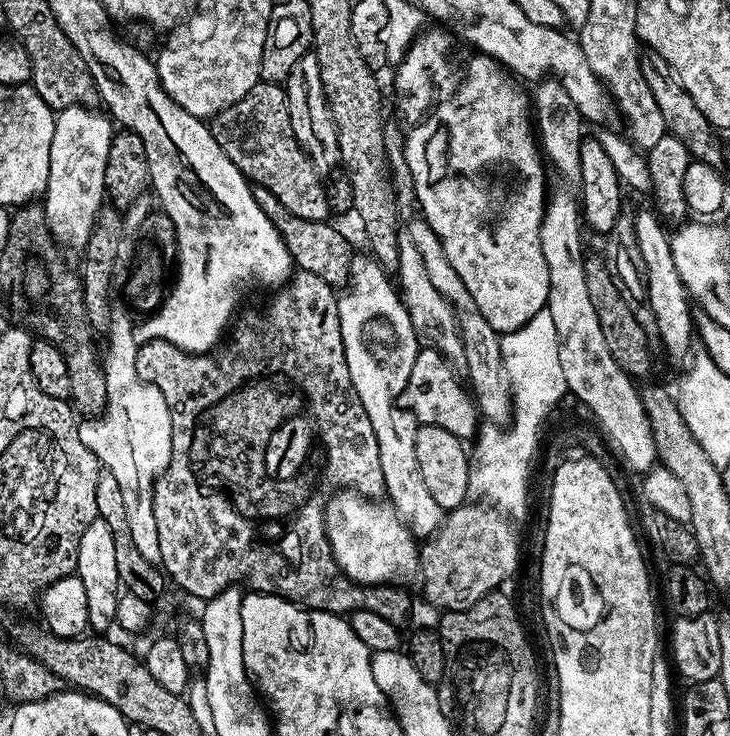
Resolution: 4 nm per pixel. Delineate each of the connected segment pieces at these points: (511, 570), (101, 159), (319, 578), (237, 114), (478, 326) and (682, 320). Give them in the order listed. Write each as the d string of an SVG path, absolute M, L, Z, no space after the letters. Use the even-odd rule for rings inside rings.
M465 502L457 508L451 509L445 516L446 520L441 521L440 527L433 533L430 539L427 539L420 548L420 571L418 573L420 583L422 582L422 592L425 600L432 606L440 608L439 610L447 610L457 612L458 610L469 609L474 606L475 602L480 601L488 592L497 591L506 580L510 579L516 572L520 562L520 546L518 538L513 530L513 523L508 520L503 513L497 511L496 508L490 507L489 504L481 504L479 502Z
M75 104L59 109L55 113L54 142L50 142L50 174L42 197L42 207L48 218L52 237L61 245L69 244L77 250L83 249L91 232L96 229L101 208L106 204L106 162L110 158L114 124L103 111L95 112L92 106Z
M297 271L275 293L276 296L261 312L248 312L244 317L231 325L230 335L226 343L219 349L220 357L215 360L212 354L197 354L183 352L165 340L145 340L136 349L136 365L138 378L142 382L158 386L162 390L162 398L166 398L166 406L170 410L172 419L172 457L166 466L163 476L156 481L156 490L152 494L154 502L154 518L158 518L158 550L160 551L160 564L166 573L167 579L172 580L184 592L197 596L200 602L213 600L222 590L236 585L249 584L247 587L253 592L265 592L267 596L281 596L284 600L291 600L301 608L311 608L317 612L335 612L337 614L351 614L360 609L368 609L374 614L381 615L386 622L392 623L396 628L403 629L404 623L412 616L412 600L404 593L400 586L365 586L355 584L353 580L341 572L332 556L332 547L328 541L328 534L324 530L324 506L330 497L341 490L355 490L362 496L376 498L384 492L384 479L382 478L382 462L378 458L378 438L374 434L374 426L370 426L370 418L366 418L366 410L349 382L346 358L344 357L344 343L340 329L340 315L338 314L338 292L333 285L326 283L318 274ZM326 420L334 422L330 426L330 442L338 440L340 444L348 446L326 446L326 458L292 458L292 448L308 448L308 444L322 444L322 424ZM306 538L312 540L312 552L272 552L260 548L294 548L306 546Z
M279 83L255 84L246 98L226 106L211 117L210 127L214 142L222 146L226 158L238 166L245 180L255 187L270 190L270 194L274 194L274 198L278 198L278 202L282 202L290 214L298 214L298 218L329 219L325 181L294 138L288 94Z
M423 218L407 221L406 235L418 246L418 254L422 254L422 263L426 265L426 274L430 274L430 282L434 282L438 294L450 302L456 315L458 330L462 338L462 347L466 349L466 366L463 371L468 375L471 395L476 401L479 415L485 421L501 426L509 423L513 415L513 398L510 395L509 384L505 377L502 350L499 346L501 333L486 322L482 310L478 310L478 302L466 290L466 282L458 278L458 270L450 266L450 258L446 258L446 250L442 250L442 242L432 232L432 227ZM472 383L472 384L471 384Z
M655 211L636 212L636 241L644 259L644 275L648 286L647 302L652 308L656 325L660 331L659 343L664 343L668 356L672 360L689 359L688 351L692 348L694 335L693 311L694 304L690 293L679 276L678 267L674 264L674 254L671 252L670 232L663 228L661 217Z

